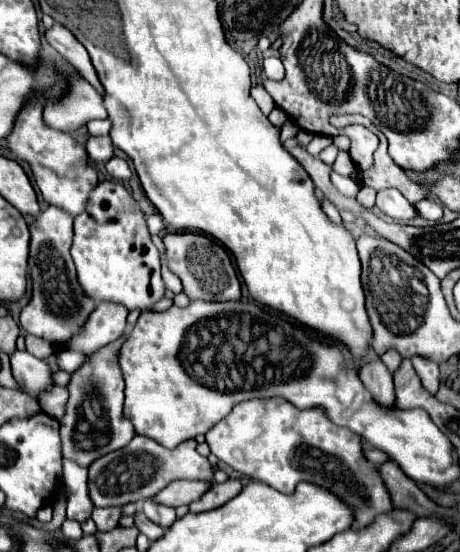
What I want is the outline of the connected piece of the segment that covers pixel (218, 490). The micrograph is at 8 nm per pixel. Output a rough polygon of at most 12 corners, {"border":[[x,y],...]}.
{"border":[[240,480],[212,482],[190,512],[220,508],[242,490]]}

